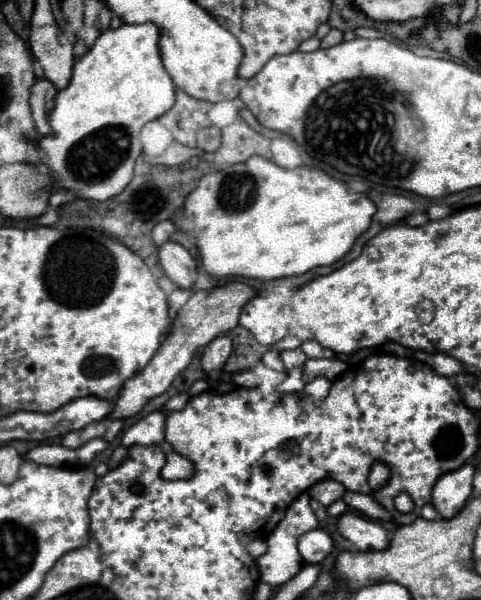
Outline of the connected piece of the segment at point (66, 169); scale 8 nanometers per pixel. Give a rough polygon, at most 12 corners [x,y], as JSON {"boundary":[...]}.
{"boundary":[[152,23],[74,63],[40,137],[46,191],[108,201],[186,147]]}

